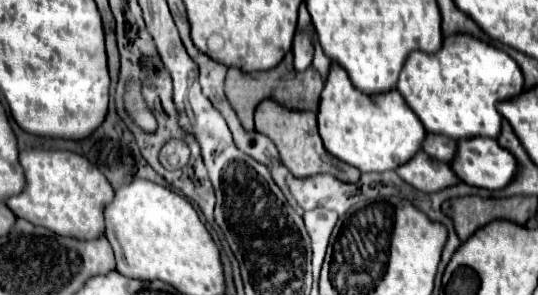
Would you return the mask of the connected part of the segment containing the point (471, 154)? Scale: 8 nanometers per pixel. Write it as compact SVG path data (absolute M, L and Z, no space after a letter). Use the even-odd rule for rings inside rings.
M486 137L460 139L456 155L450 161L450 167L458 175L460 181L464 181L468 185L490 189L490 191L506 187L516 177L516 173L518 173L518 165L516 165L516 159L512 157L512 153L502 149L494 139L486 139Z

